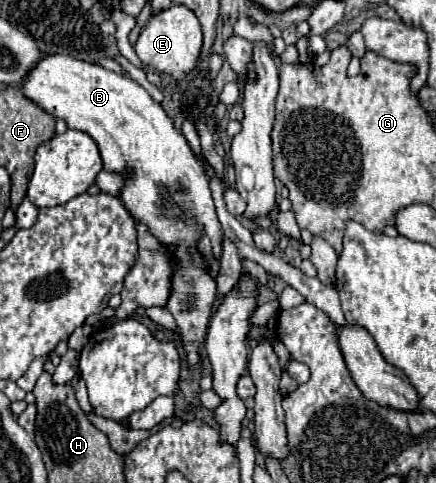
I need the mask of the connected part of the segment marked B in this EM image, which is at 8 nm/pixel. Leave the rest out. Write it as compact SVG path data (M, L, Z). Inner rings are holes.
M47 55L35 71L27 77L27 83L23 83L23 93L35 101L39 107L43 107L47 113L51 113L55 119L65 119L69 129L77 129L87 133L99 147L103 169L105 171L123 171L125 167L133 167L135 175L127 179L125 189L121 191L121 201L131 213L133 219L143 221L149 231L163 243L175 249L175 273L173 273L173 287L171 287L171 299L167 301L167 309L177 321L177 327L181 331L181 339L185 343L185 353L189 359L189 365L195 367L199 363L199 345L205 341L205 333L209 327L209 315L211 315L211 303L215 299L215 281L207 275L205 259L195 251L195 241L201 233L207 233L215 257L221 255L221 237L223 231L219 227L219 219L215 215L215 205L209 191L209 179L199 165L195 153L187 145L181 131L173 127L173 121L167 117L165 109L151 99L151 95L131 77L117 75L113 71L107 71L99 65L71 59L69 55ZM177 187L183 187L185 191L179 193Z

